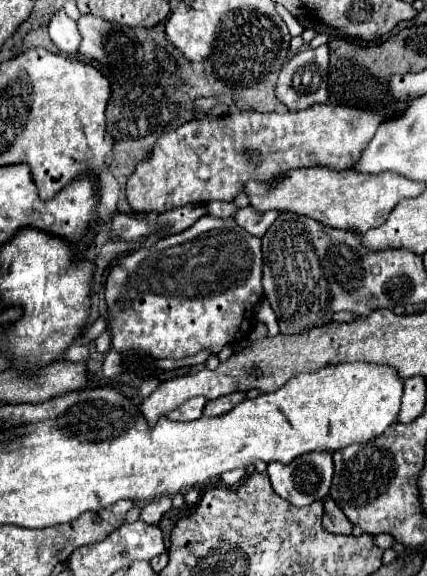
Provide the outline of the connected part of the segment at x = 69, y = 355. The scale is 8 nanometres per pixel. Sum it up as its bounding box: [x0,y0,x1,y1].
[63,344,90,362]

